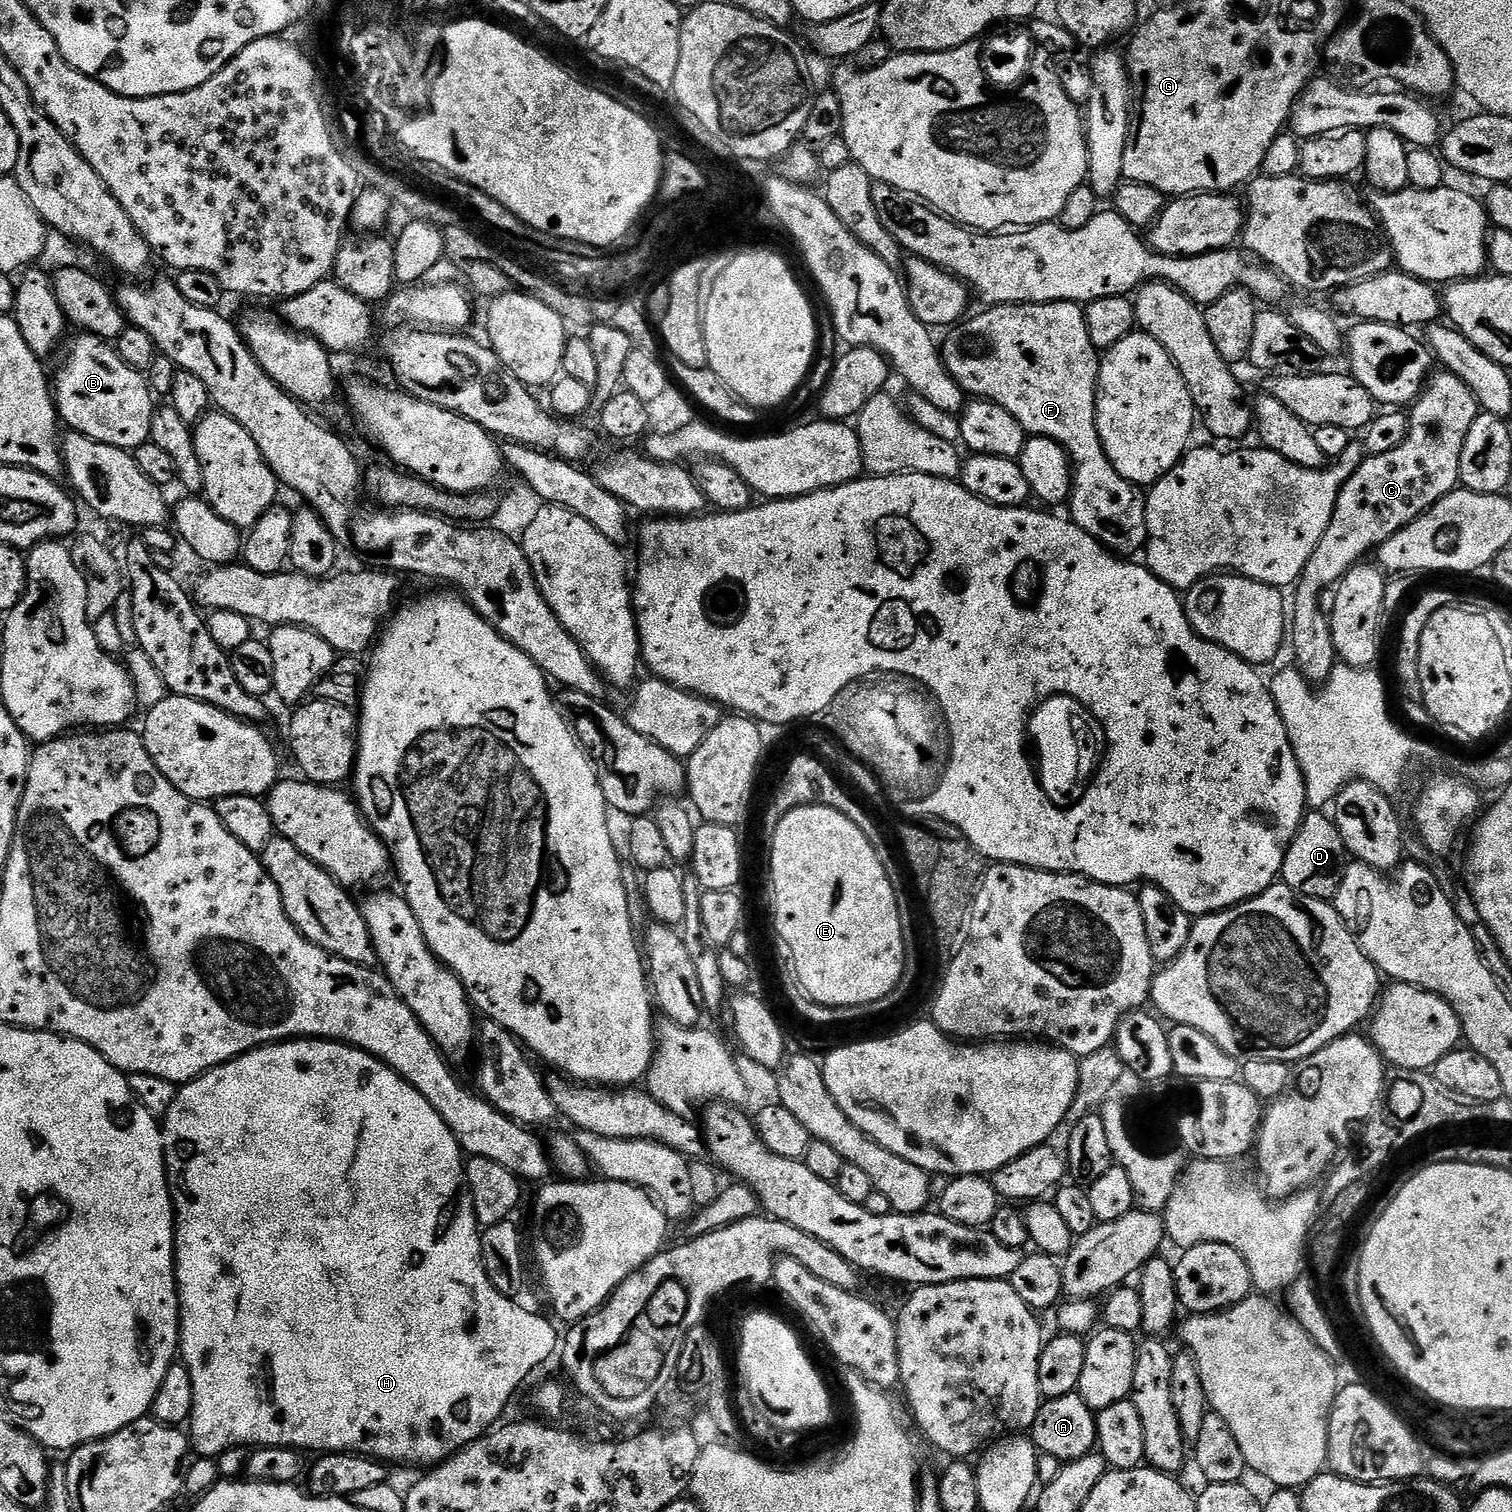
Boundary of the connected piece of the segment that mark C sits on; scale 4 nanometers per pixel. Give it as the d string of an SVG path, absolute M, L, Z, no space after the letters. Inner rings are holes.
M1447 370L1437 371L1425 384L1423 392L1416 397L1408 416L1408 433L1406 438L1394 450L1386 450L1386 454L1368 456L1358 466L1358 470L1342 486L1338 502L1334 508L1334 518L1330 526L1326 526L1326 534L1322 534L1322 542L1318 542L1318 550L1310 554L1310 562L1306 562L1304 573L1294 585L1296 601L1290 604L1290 648L1296 655L1295 667L1304 675L1305 680L1313 685L1323 685L1325 680L1332 679L1333 670L1338 667L1338 657L1334 650L1332 622L1329 613L1320 605L1320 595L1340 583L1342 577L1353 566L1361 563L1368 551L1379 549L1398 530L1402 530L1410 522L1414 522L1423 512L1428 512L1435 504L1453 491L1460 484L1460 459L1462 446L1466 442L1466 434L1470 434L1470 426L1482 409L1476 403L1476 396L1470 386L1462 378Z

